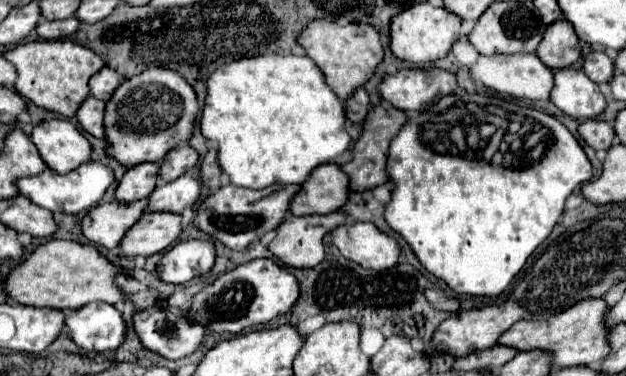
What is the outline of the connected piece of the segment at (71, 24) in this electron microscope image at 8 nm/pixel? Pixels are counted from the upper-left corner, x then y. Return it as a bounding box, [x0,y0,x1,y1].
[37,18,79,40]

